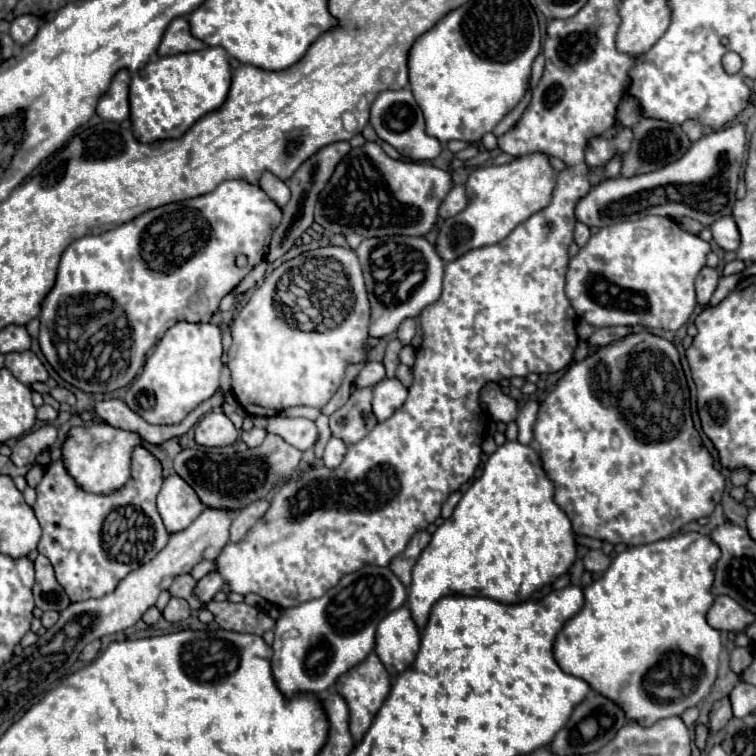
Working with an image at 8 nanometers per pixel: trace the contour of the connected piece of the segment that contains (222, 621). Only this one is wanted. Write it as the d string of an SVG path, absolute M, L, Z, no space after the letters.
M211 599L209 603L203 603L201 609L211 611L215 617L215 623L227 631L263 635L267 629L275 627L275 621L269 615L265 615L263 611L259 611L255 607L249 607L247 603Z

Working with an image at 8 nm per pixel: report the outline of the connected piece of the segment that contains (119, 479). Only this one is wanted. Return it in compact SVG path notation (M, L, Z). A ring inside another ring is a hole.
M93 423L93 425L81 425L69 429L61 445L61 457L65 471L73 477L77 487L81 487L87 493L109 495L113 491L119 491L129 481L131 455L133 449L137 447L145 447L145 441L139 433L125 431L109 423Z

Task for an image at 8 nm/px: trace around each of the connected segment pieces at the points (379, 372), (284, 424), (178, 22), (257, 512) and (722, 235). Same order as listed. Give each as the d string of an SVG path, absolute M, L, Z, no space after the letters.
M367 361L365 367L361 369L361 373L355 377L353 385L357 389L363 389L363 387L373 387L377 385L381 379L385 379L385 369L383 369L383 363L373 363L373 361Z
M283 415L271 417L269 423L267 423L267 431L279 435L289 445L293 445L301 451L311 449L317 441L315 423L311 419L303 419L303 417L297 417L297 419L289 419L289 417L283 417Z
M177 17L175 21L171 21L171 25L167 27L161 45L157 49L159 57L169 57L169 55L177 55L177 53L189 53L189 51L199 51L205 45L195 39L189 31L189 23L185 17Z
M257 501L245 507L243 511L239 511L239 515L231 523L231 541L239 543L247 535L247 531L267 513L267 509L269 509L269 501Z
M721 217L717 219L717 223L713 223L711 227L711 233L713 233L713 239L715 243L725 249L725 251L735 251L739 247L739 231L737 231L737 225L733 221L733 217Z

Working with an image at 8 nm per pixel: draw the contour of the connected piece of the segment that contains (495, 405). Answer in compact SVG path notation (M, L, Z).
M497 383L485 385L485 389L481 391L481 401L495 421L511 423L517 419L519 403L515 399L511 399L509 395L503 395L503 391L499 389Z

